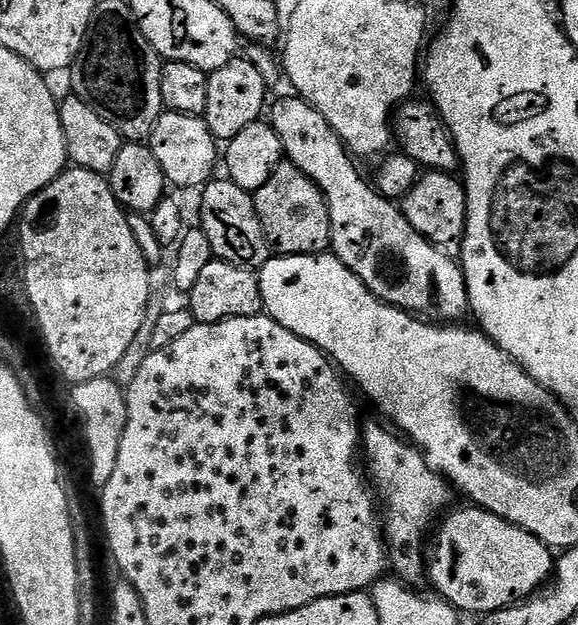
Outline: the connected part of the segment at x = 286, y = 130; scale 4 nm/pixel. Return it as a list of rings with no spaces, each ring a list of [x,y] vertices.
[[[290,95],[270,105],[269,123],[281,138],[286,159],[296,164],[323,191],[323,196],[327,199],[331,223],[330,251],[341,263],[349,266],[349,270],[353,270],[357,278],[361,278],[363,285],[378,300],[384,300],[403,312],[410,312],[431,322],[462,321],[459,319],[469,312],[467,283],[462,267],[456,261],[454,264],[451,261],[454,259],[448,253],[430,244],[421,234],[417,234],[417,230],[409,226],[398,203],[386,200],[383,193],[372,187],[368,181],[367,185],[362,174],[355,169],[356,161],[347,145],[335,133],[333,126],[329,126],[329,122],[325,122],[325,118],[321,118],[321,114],[317,114],[317,110],[309,102],[300,100],[298,95]]]

